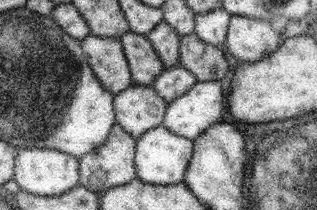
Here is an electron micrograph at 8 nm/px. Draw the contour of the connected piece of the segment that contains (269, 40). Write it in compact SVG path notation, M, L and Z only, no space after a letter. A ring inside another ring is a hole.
M232 16L226 34L227 50L242 62L256 62L270 57L282 42L281 33L277 33L268 20L254 19L246 16Z

